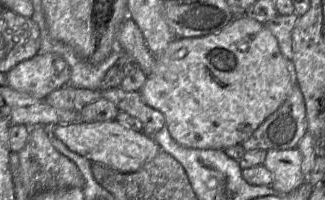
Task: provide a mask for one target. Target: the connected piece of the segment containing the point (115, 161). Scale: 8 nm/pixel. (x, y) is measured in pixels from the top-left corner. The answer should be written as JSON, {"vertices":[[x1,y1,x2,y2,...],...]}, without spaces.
{"vertices":[[116,120,93,123,72,122,48,128,51,135,63,142,72,152,121,173,138,171,161,151,153,137,145,135,142,131,127,128]]}

